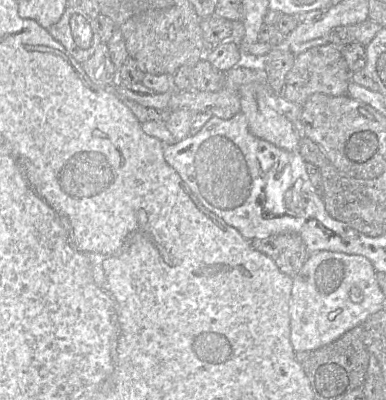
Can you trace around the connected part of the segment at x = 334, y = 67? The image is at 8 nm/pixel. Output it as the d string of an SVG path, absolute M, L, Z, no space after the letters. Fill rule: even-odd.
M330 44L315 46L295 56L294 64L286 75L281 95L290 102L302 105L316 93L329 96L347 95L350 81L351 72L341 49Z

